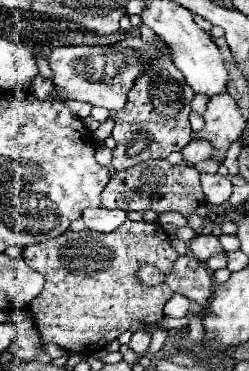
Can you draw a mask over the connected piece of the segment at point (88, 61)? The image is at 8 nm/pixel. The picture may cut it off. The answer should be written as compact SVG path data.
M127 37L115 45L101 47L57 47L49 55L49 67L53 71L53 83L57 87L57 99L83 101L93 107L105 107L119 111L127 101L127 89L139 77L139 71L151 63L151 55L169 53L161 41L145 43L141 37Z

